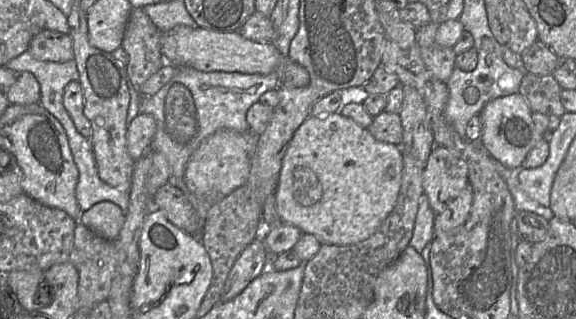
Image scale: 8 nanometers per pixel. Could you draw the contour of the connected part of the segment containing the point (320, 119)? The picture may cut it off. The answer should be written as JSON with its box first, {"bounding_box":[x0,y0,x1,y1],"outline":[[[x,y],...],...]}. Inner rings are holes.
{"bounding_box":[275,112,403,246],"outline":[[[340,112],[324,116],[310,115],[296,130],[282,160],[278,185],[275,191],[276,209],[281,222],[299,228],[302,233],[312,234],[322,244],[348,246],[357,244],[372,236],[383,224],[396,205],[402,183],[403,158],[400,146],[376,140],[368,128],[363,128],[351,118],[343,116]]]}

